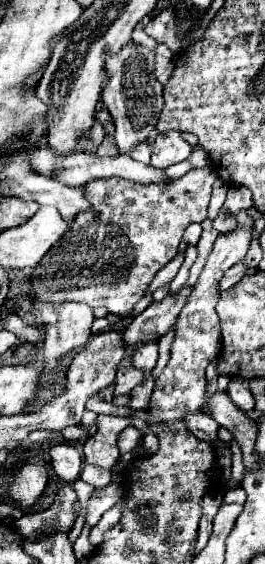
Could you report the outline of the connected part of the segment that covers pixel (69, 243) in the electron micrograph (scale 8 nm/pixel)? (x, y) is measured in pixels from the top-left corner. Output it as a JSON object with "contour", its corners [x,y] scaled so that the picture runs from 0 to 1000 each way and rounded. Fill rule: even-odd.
{"contour":[[[751,296],[706,307],[698,314],[653,321],[645,328],[525,328],[479,317],[411,314],[358,317],[321,328],[321,349],[343,360],[336,374],[313,374],[283,385],[260,410],[192,438],[200,452],[177,449],[132,477],[109,523],[177,537],[298,534],[336,544],[404,544],[434,559],[494,559],[509,537],[540,527],[547,512],[577,498],[585,484],[630,470],[675,441],[691,410],[721,395],[758,395],[781,385],[781,367],[796,353],[796,328],[811,324],[819,307],[796,296]]]}

